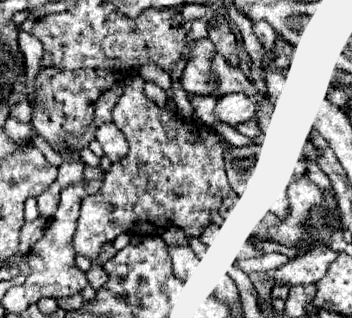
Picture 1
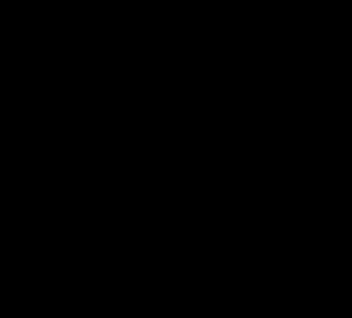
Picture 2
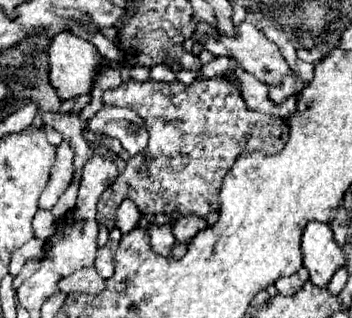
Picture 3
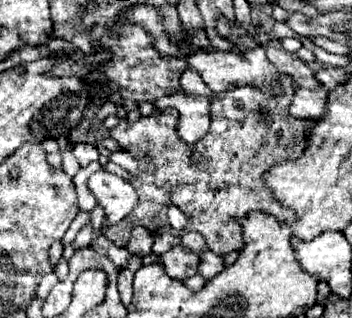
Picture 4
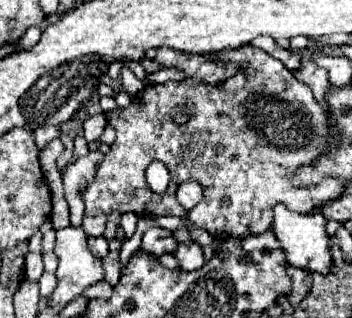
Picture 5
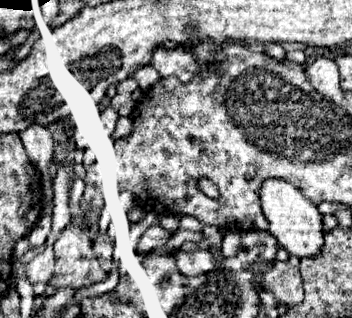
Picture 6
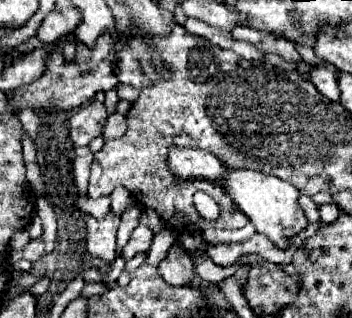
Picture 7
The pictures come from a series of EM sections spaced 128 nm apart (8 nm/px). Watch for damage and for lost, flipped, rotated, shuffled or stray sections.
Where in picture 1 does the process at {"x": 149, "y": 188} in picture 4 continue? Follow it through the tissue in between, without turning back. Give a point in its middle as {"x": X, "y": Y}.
{"x": 177, "y": 173}

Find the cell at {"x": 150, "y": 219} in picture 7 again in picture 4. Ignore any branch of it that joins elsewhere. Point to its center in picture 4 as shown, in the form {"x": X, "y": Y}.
{"x": 211, "y": 264}

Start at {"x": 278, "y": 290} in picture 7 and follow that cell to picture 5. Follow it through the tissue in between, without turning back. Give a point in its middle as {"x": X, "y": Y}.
{"x": 301, "y": 288}

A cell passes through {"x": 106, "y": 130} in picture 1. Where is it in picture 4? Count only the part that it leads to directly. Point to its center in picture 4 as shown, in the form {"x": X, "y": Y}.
{"x": 107, "y": 146}

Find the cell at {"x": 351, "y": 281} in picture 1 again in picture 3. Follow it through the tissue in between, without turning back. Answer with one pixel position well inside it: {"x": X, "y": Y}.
{"x": 321, "y": 256}

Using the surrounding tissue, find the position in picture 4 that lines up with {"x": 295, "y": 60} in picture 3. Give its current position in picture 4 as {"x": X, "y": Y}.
{"x": 308, "y": 81}

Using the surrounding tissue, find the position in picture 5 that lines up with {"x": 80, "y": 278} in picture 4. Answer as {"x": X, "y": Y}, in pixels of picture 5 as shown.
{"x": 69, "y": 262}

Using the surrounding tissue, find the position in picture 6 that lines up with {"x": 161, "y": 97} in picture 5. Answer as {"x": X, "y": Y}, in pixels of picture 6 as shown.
{"x": 171, "y": 93}

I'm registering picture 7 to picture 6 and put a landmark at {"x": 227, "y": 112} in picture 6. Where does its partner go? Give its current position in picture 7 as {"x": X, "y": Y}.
{"x": 220, "y": 115}

